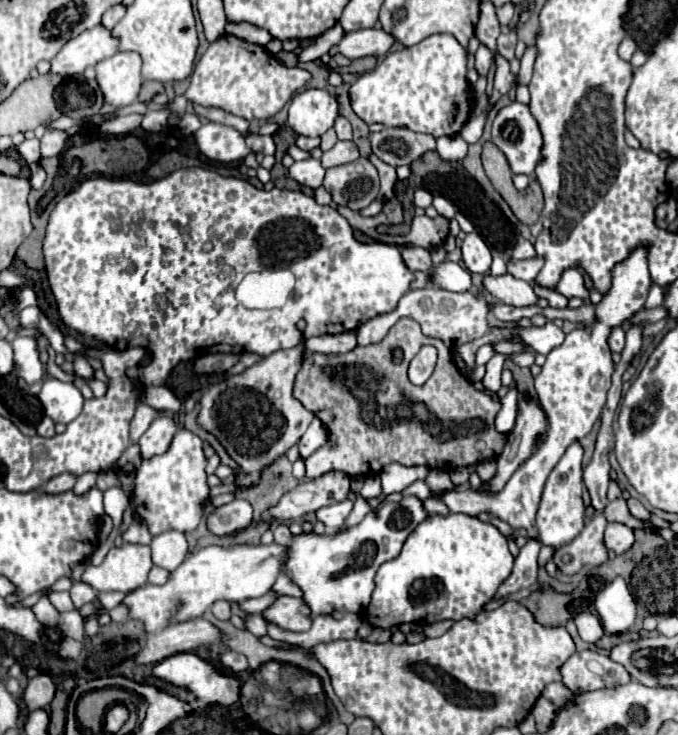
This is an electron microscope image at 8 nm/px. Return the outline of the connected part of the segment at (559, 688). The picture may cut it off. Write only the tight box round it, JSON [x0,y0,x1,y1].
[543,682,573,708]

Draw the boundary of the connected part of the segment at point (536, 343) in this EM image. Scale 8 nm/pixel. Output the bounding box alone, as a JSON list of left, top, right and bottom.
[519,322,565,354]

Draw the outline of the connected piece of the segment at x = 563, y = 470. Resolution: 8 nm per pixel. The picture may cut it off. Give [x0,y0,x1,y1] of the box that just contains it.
[537,442,585,546]

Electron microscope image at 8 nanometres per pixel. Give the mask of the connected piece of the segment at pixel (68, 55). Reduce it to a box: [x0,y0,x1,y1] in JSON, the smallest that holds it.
[51,24,119,76]

